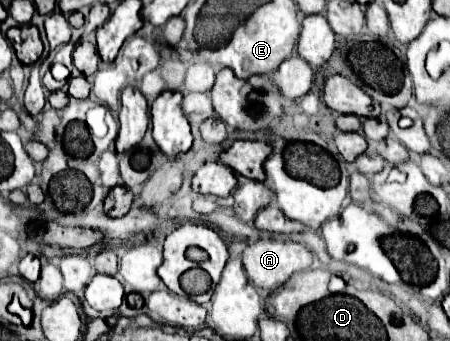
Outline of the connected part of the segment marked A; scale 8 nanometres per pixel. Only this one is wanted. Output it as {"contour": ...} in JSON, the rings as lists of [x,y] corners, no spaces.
{"contour":[[[257,240],[243,252],[243,268],[249,280],[265,290],[285,284],[295,272],[311,266],[311,252],[297,242]]]}

